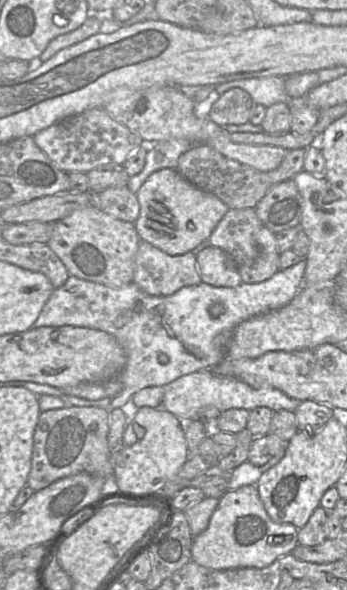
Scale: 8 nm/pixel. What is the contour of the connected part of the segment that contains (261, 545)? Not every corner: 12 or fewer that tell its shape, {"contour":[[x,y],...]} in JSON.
{"contour":[[256,485],[228,490],[191,560],[264,568],[298,528],[274,522]]}

